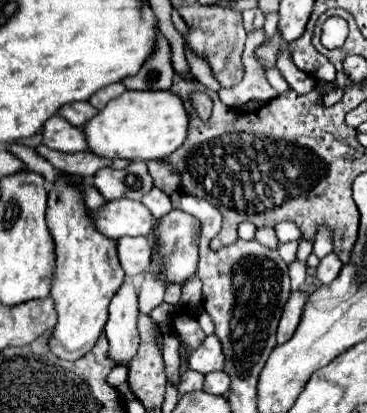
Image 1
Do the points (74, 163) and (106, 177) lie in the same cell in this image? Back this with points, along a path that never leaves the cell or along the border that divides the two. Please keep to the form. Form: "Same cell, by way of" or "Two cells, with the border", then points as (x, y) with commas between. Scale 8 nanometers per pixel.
Two cells, with the border (90, 179), (99, 170), (101, 170), (101, 168), (107, 167), (114, 169), (123, 169), (130, 164), (130, 161)

